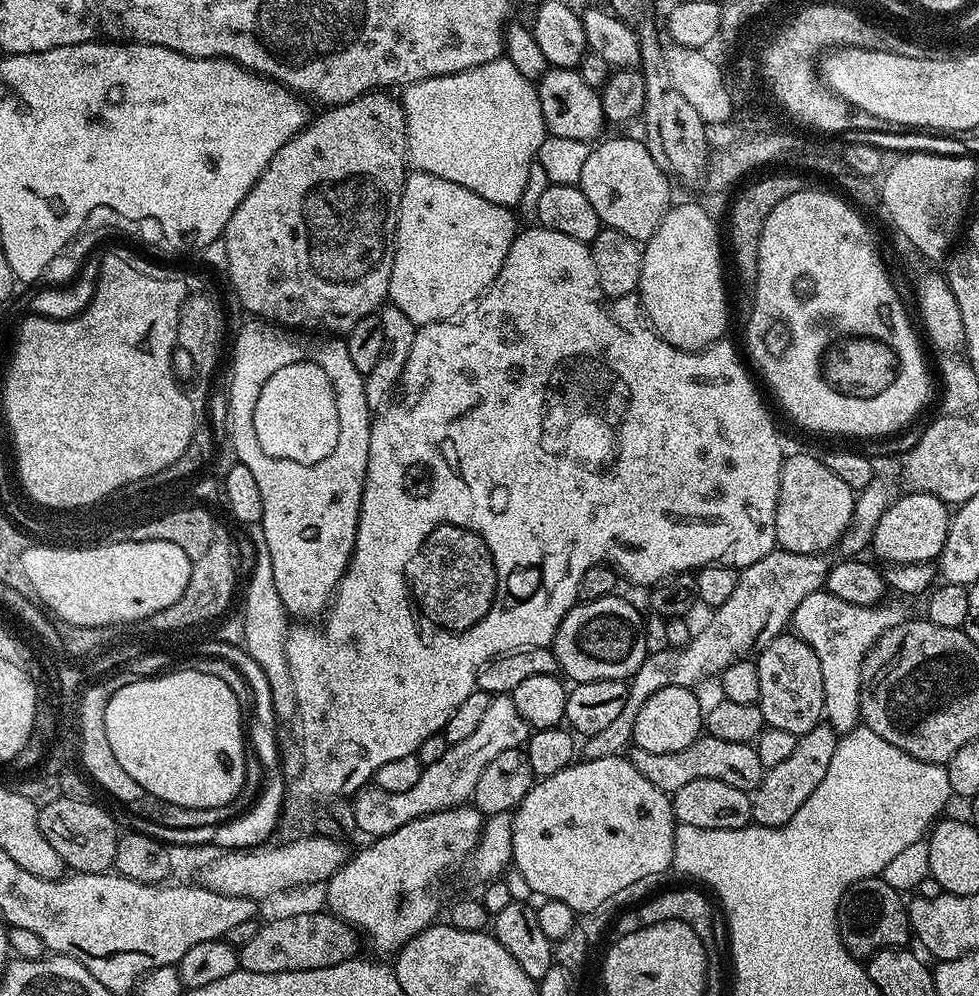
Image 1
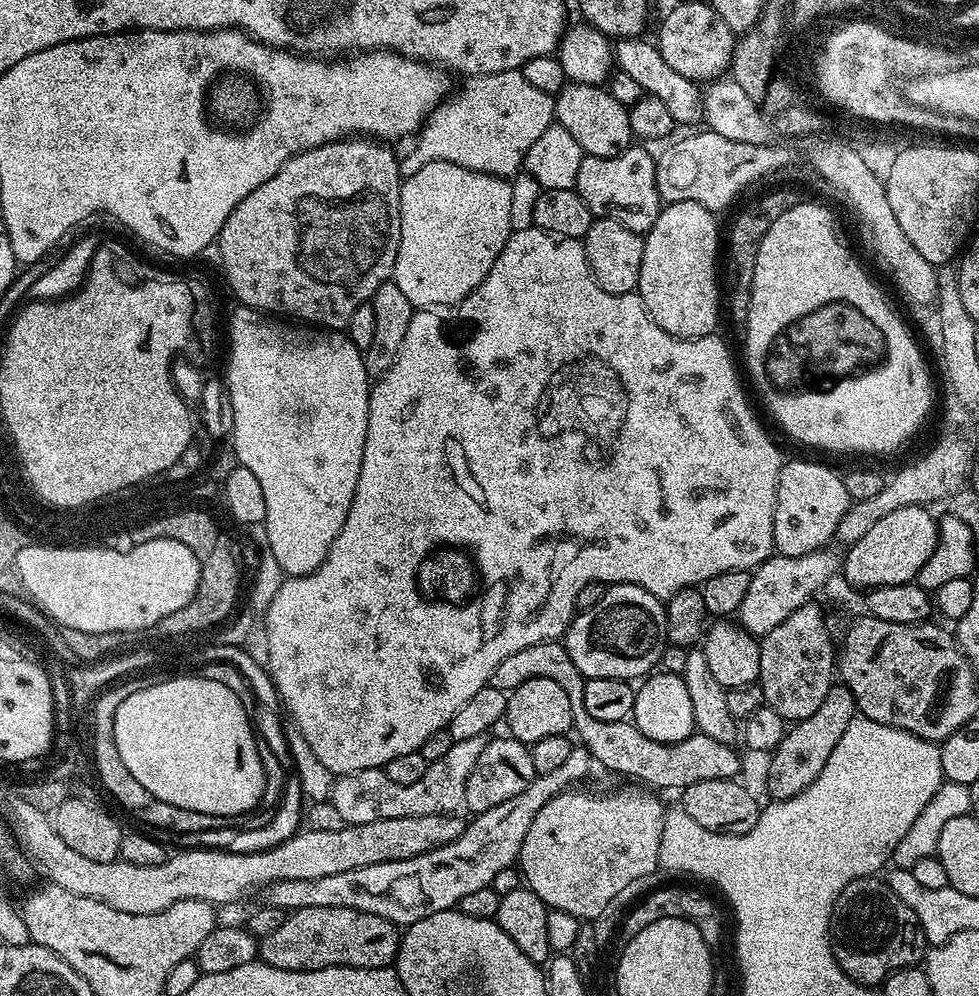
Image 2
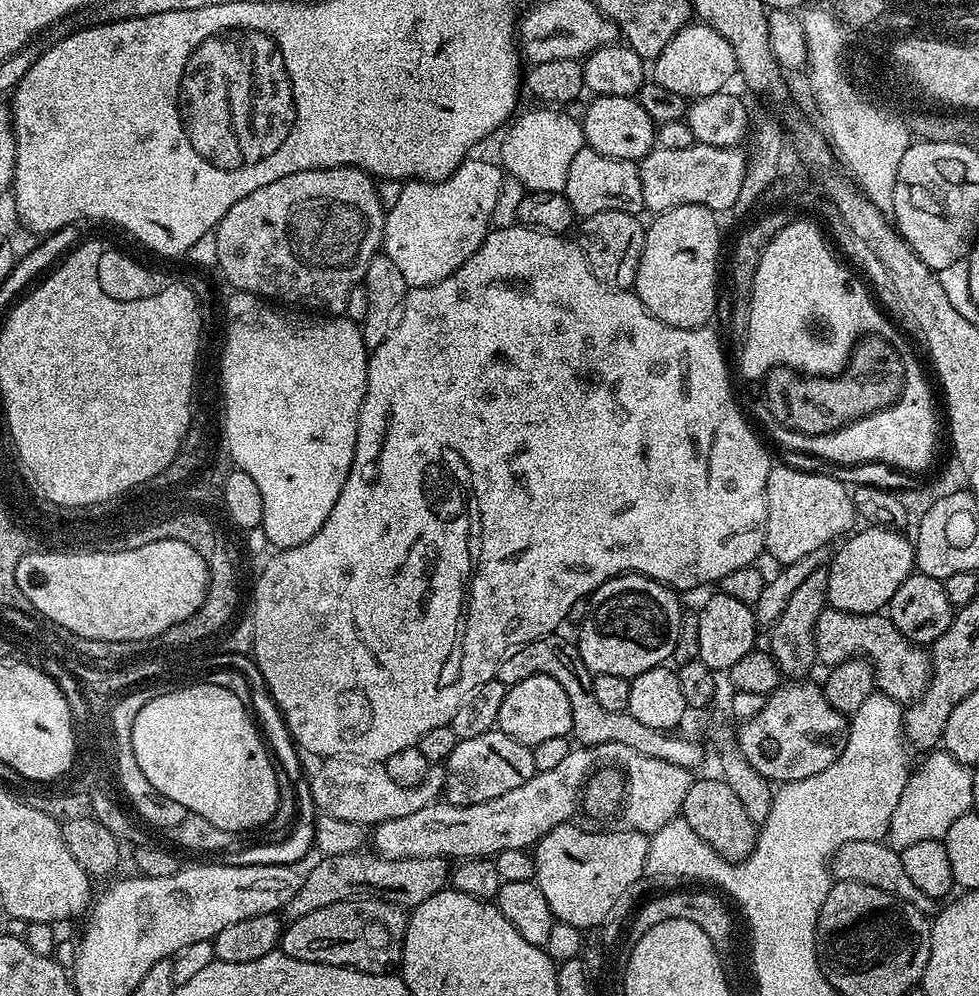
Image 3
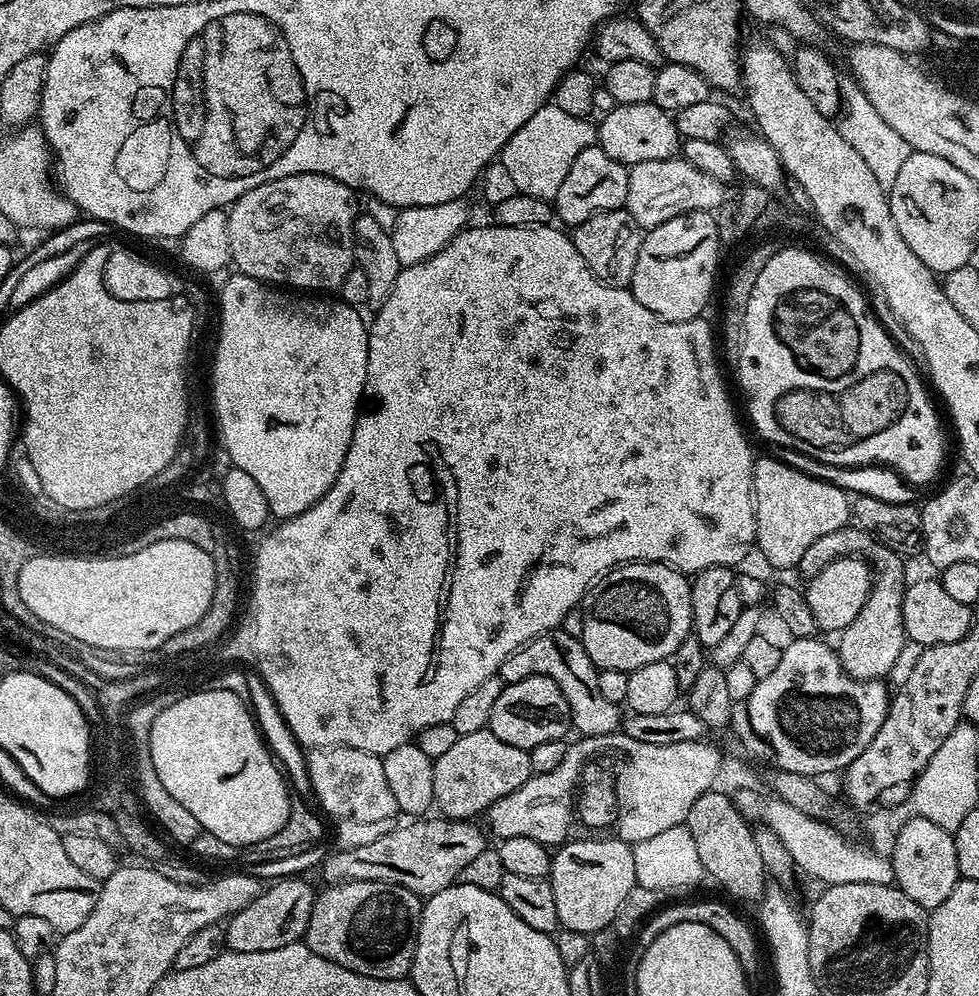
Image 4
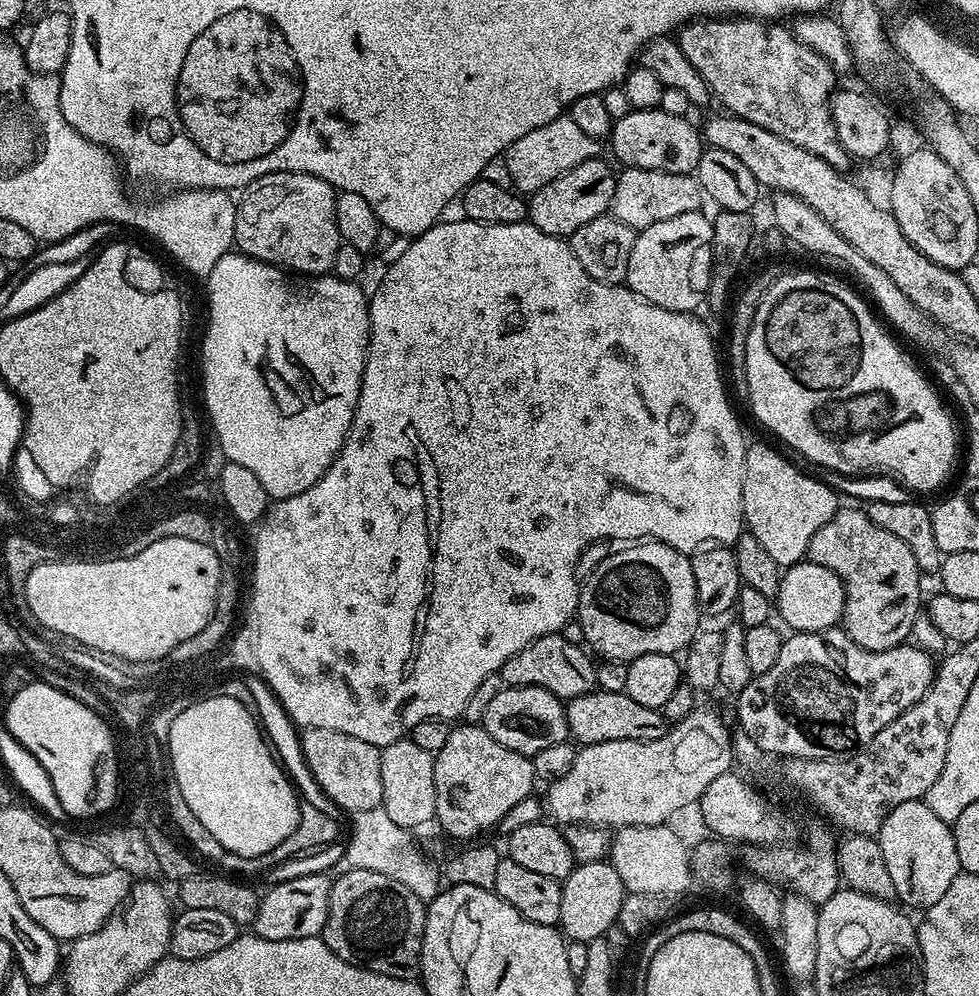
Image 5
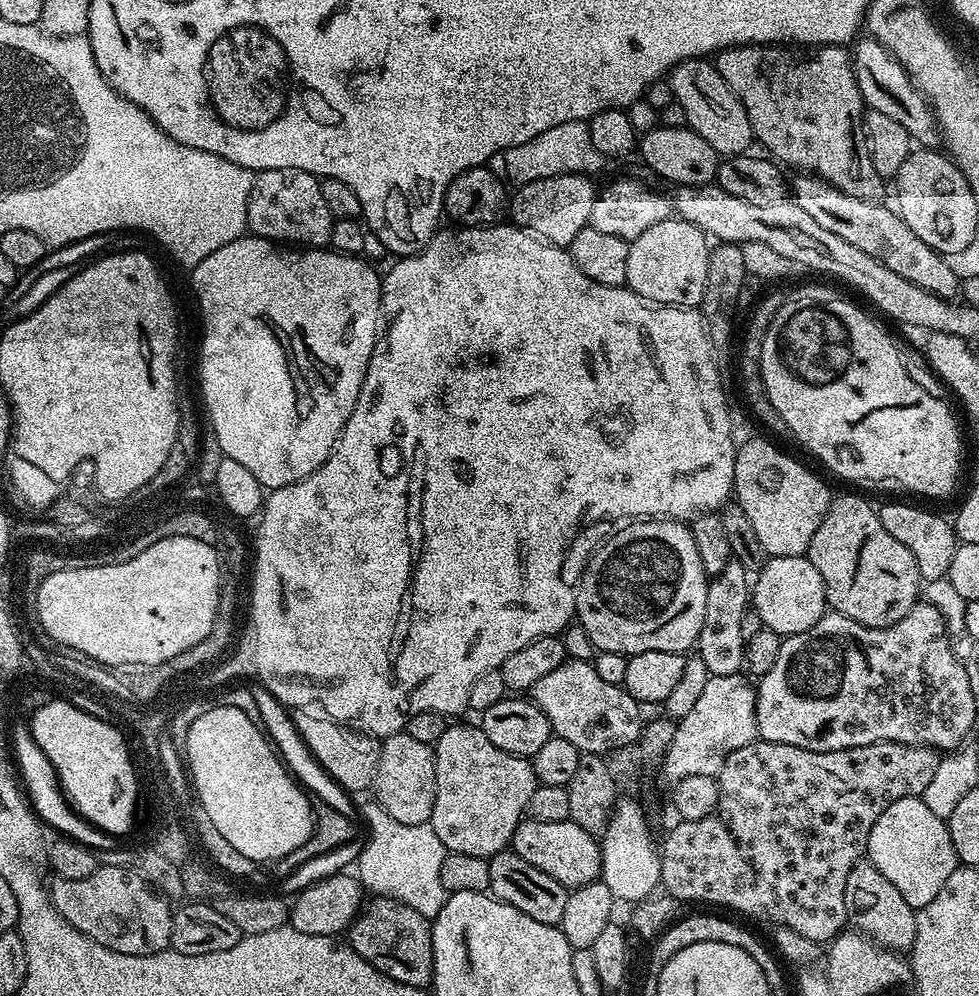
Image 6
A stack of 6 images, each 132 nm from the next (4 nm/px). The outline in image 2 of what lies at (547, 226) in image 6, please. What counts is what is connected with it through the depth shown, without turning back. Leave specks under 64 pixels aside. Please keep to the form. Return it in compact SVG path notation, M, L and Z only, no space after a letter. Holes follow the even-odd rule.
M629 146L616 156L589 156L578 166L576 193L590 206L593 217L622 222L630 230L647 234L662 207L656 185L656 160L644 148Z

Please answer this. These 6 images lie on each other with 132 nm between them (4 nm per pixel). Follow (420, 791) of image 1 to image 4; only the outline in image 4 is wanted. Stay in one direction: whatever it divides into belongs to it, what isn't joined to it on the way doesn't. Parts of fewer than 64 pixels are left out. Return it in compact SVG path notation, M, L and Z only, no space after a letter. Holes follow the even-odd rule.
M341 744L307 749L306 757L307 783L315 790L319 807L324 807L332 818L350 822L383 822L386 818L397 819L400 807L398 802L394 802L394 793L386 782L386 770L381 757Z

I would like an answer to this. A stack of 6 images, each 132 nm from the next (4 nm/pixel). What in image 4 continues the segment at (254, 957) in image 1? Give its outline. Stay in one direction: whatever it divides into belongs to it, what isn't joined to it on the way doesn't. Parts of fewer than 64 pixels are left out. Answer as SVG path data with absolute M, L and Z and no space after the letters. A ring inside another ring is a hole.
M347 880L341 884L328 884L325 892L321 891L314 902L314 910L310 910L310 922L304 931L302 943L318 958L338 962L338 966L346 966L346 970L354 970L354 974L366 974L366 978L382 978L383 980L403 980L411 973L414 962L414 950L416 949L416 939L418 938L418 926L420 925L420 910L422 907L421 897L415 896L410 890L406 890L397 884L390 882L374 882L373 880Z

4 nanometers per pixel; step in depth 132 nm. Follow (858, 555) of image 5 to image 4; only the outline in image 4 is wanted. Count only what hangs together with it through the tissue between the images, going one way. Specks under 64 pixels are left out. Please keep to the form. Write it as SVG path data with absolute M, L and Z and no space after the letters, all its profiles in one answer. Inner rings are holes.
M845 526L815 540L806 549L806 554L802 554L798 572L801 572L804 578L811 578L826 570L830 562L853 554L863 554L870 561L874 573L872 589L866 598L866 604L862 606L862 610L858 610L858 618L854 618L854 622L850 622L850 626L846 626L843 632L839 633L840 644L835 645L836 655L839 656L846 674L850 674L854 679L879 680L887 677L894 666L894 658L898 658L898 650L906 639L902 626L902 598L906 579L904 580L904 564L900 561L903 560L901 553L887 548L859 526Z

